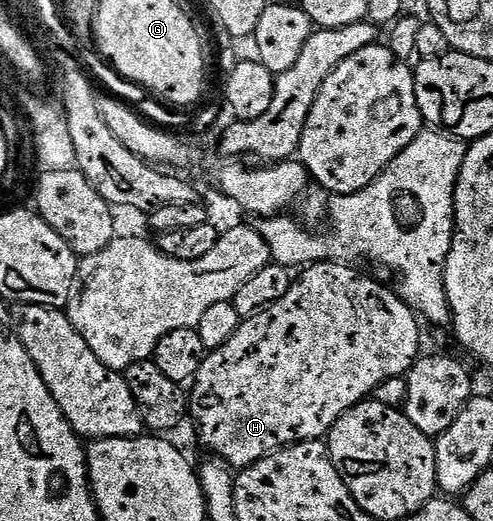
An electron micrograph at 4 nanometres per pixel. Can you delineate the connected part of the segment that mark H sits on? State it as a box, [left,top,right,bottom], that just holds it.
[188,262,421,470]

